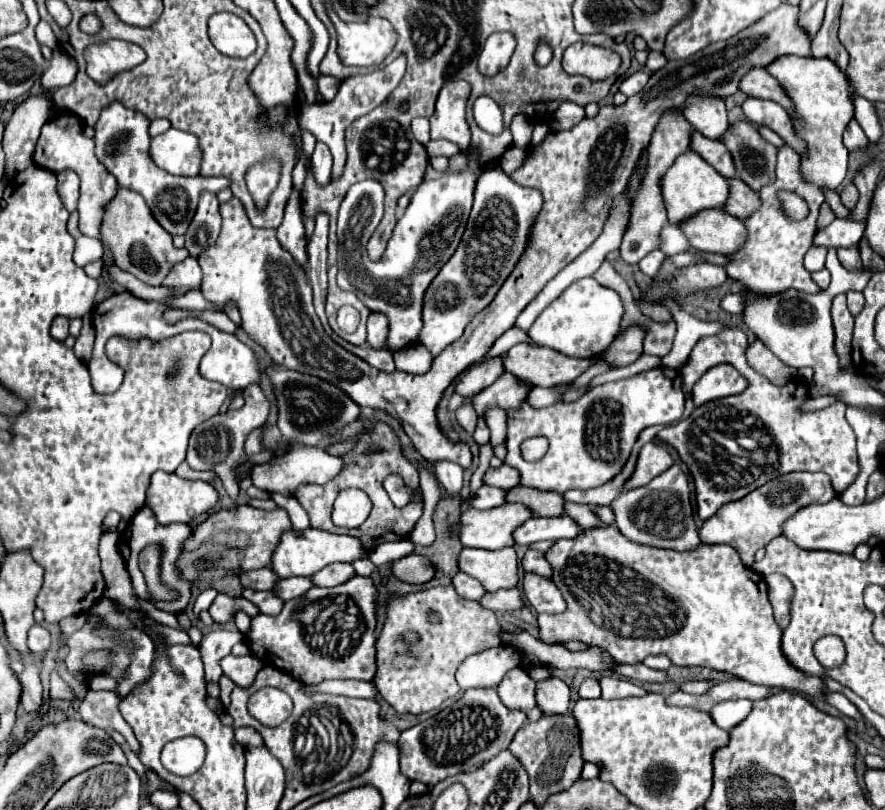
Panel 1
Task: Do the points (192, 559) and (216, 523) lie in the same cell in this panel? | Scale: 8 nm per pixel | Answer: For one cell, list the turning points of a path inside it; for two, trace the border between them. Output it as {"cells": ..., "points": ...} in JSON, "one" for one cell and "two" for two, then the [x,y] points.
{"cells":"one","points":[[199,553]]}

